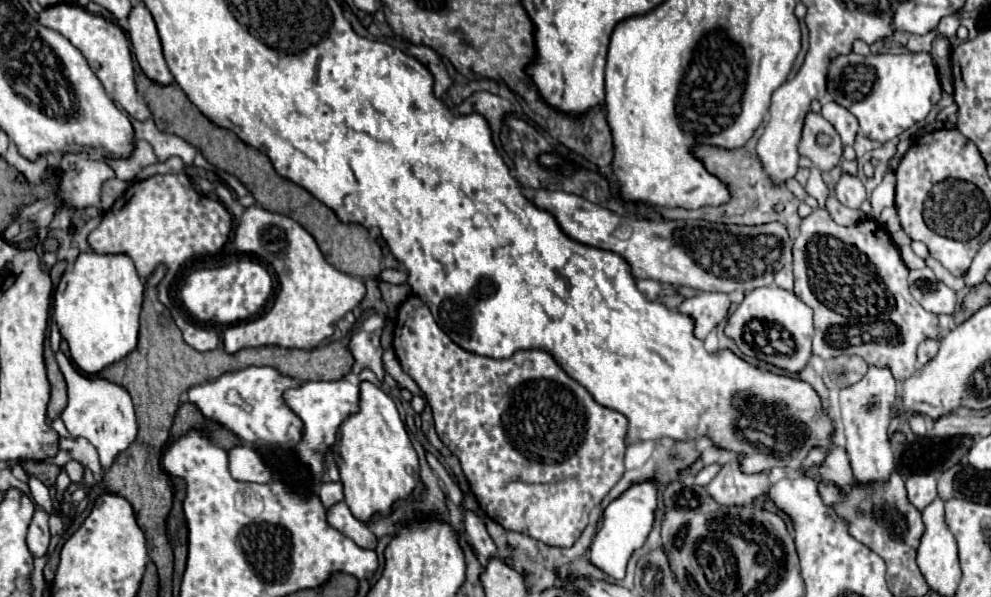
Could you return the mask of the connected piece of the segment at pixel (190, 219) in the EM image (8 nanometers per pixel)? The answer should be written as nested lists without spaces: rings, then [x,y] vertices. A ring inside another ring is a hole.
[[[154,175],[146,181],[132,183],[126,189],[126,193],[102,215],[102,223],[88,235],[88,245],[92,247],[92,251],[102,255],[118,255],[118,253],[128,255],[134,261],[136,271],[142,279],[148,279],[156,269],[156,265],[160,263],[166,265],[168,269],[166,287],[168,287],[168,283],[174,279],[178,269],[188,259],[204,253],[218,253],[228,241],[230,229],[232,229],[232,217],[224,209],[224,205],[198,193],[186,175]]]

